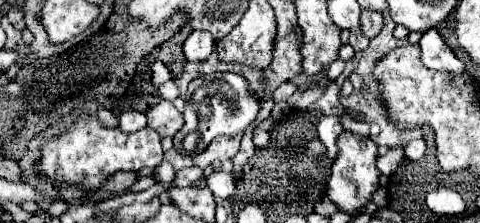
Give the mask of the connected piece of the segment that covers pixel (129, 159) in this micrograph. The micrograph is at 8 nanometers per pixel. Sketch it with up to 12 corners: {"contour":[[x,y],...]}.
{"contour":[[83,116],[37,164],[57,184],[99,188],[163,160],[153,128],[125,134]]}

